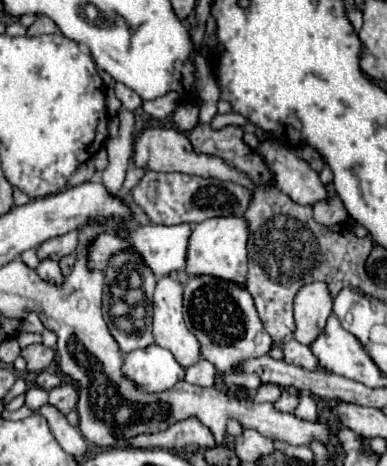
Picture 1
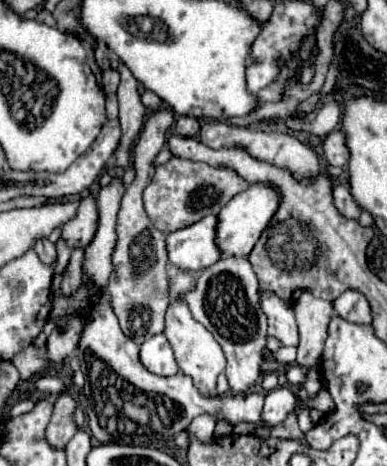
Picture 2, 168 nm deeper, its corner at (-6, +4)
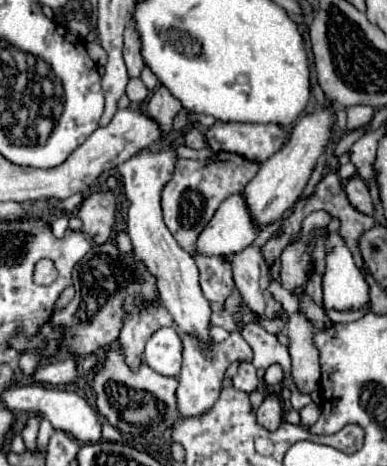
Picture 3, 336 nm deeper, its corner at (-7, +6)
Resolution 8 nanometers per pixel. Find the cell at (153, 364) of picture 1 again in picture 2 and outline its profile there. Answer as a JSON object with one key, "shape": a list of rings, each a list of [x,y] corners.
{"shape":[[[164,334],[152,336],[140,346],[140,362],[156,376],[174,376],[180,370]]]}

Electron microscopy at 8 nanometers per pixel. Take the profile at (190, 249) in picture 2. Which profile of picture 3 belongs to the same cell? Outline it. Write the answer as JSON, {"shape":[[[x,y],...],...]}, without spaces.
{"shape":[[[243,192],[231,194],[215,212],[213,220],[201,232],[197,240],[199,254],[207,256],[233,256],[253,244],[259,234],[259,226],[251,218]]]}

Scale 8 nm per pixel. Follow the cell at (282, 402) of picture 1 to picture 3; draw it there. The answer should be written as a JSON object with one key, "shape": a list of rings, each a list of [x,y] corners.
{"shape":[[[271,394],[263,400],[263,404],[257,408],[257,424],[265,430],[273,432],[281,424],[281,400],[277,394]]]}

